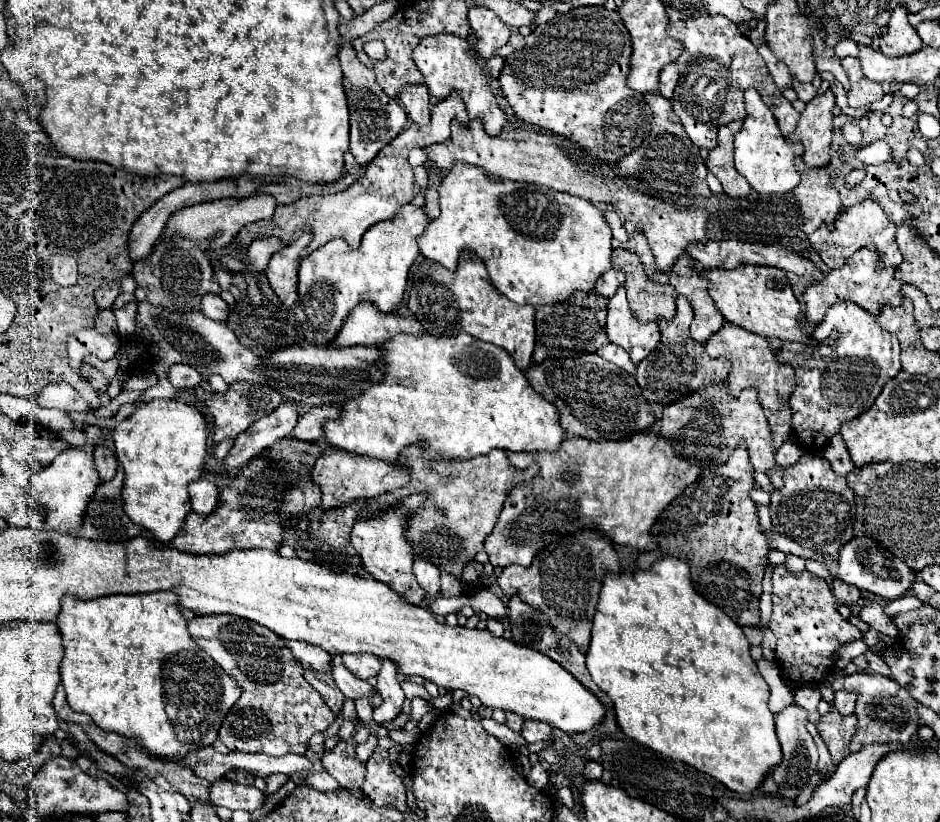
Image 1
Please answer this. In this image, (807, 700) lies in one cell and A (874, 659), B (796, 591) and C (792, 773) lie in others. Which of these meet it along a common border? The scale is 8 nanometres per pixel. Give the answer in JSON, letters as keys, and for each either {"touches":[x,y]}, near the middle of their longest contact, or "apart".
{"A":"apart","B":{"touches":[806,682]},"C":{"touches":[805,709]}}

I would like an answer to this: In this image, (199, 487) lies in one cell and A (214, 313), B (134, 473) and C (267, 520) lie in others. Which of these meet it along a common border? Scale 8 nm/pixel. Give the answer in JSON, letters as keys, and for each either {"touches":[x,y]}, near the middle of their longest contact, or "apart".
{"A":"apart","B":{"touches":[188,491]},"C":{"touches":[214,509]}}

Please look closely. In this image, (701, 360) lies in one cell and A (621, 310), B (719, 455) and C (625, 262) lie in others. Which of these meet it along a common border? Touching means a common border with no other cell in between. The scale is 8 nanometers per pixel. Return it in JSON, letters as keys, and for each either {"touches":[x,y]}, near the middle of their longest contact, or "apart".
{"A":{"touches":[656,345]},"B":{"touches":[694,391]},"C":{"touches":[675,312]}}

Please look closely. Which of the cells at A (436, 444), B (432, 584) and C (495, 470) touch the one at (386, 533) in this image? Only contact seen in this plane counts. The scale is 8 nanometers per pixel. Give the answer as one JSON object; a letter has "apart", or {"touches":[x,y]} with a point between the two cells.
{"A":"apart","B":{"touches":[418,581]},"C":{"touches":[410,517]}}

